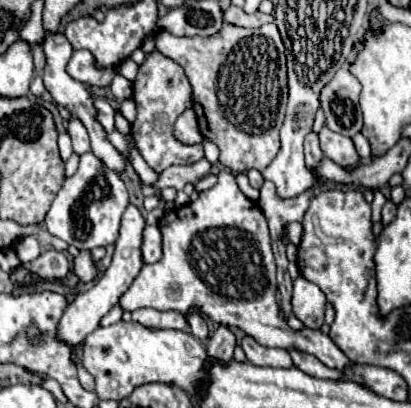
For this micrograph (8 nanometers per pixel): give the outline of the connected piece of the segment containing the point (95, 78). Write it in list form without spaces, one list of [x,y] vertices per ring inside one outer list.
[[[85,49],[81,51],[73,51],[73,57],[69,59],[67,63],[67,71],[73,79],[81,81],[81,83],[89,83],[89,85],[95,85],[95,87],[107,87],[113,79],[113,75],[117,73],[115,69],[103,69],[103,71],[97,71],[93,67],[93,55]]]

